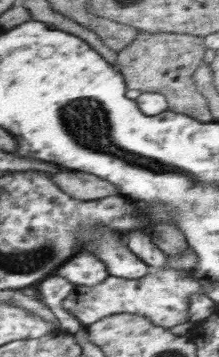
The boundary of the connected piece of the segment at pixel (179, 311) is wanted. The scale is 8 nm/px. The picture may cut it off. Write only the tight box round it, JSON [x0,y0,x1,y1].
[62,268,202,328]

